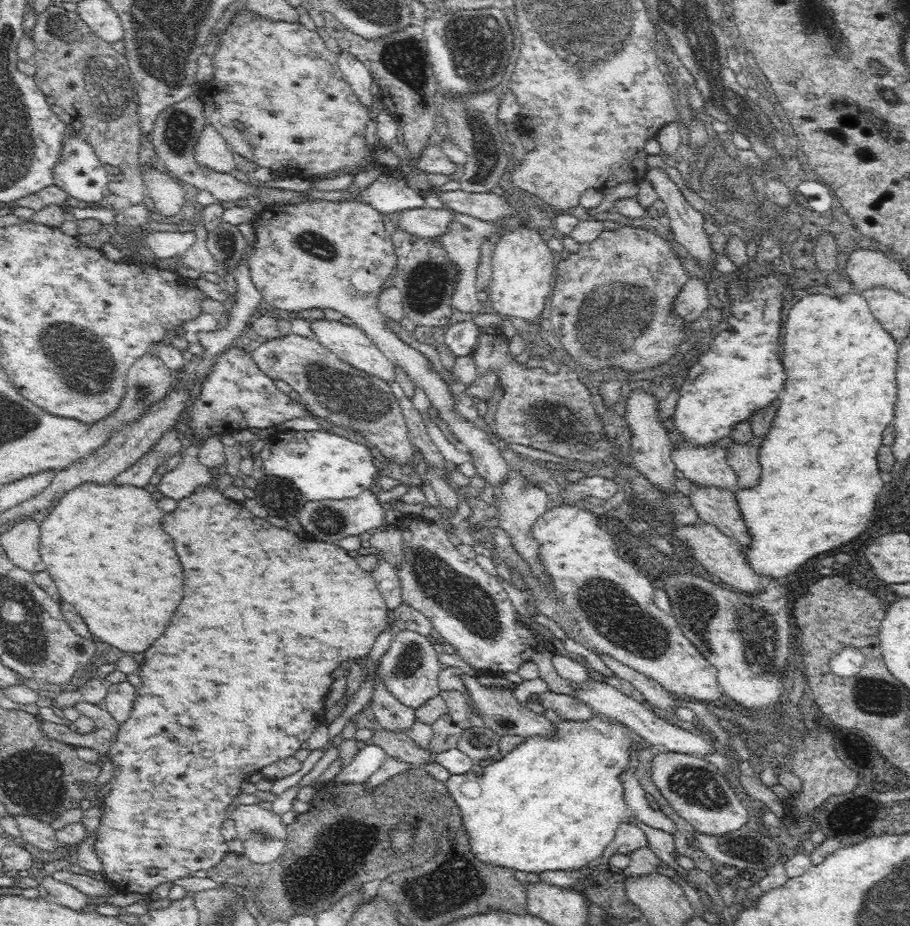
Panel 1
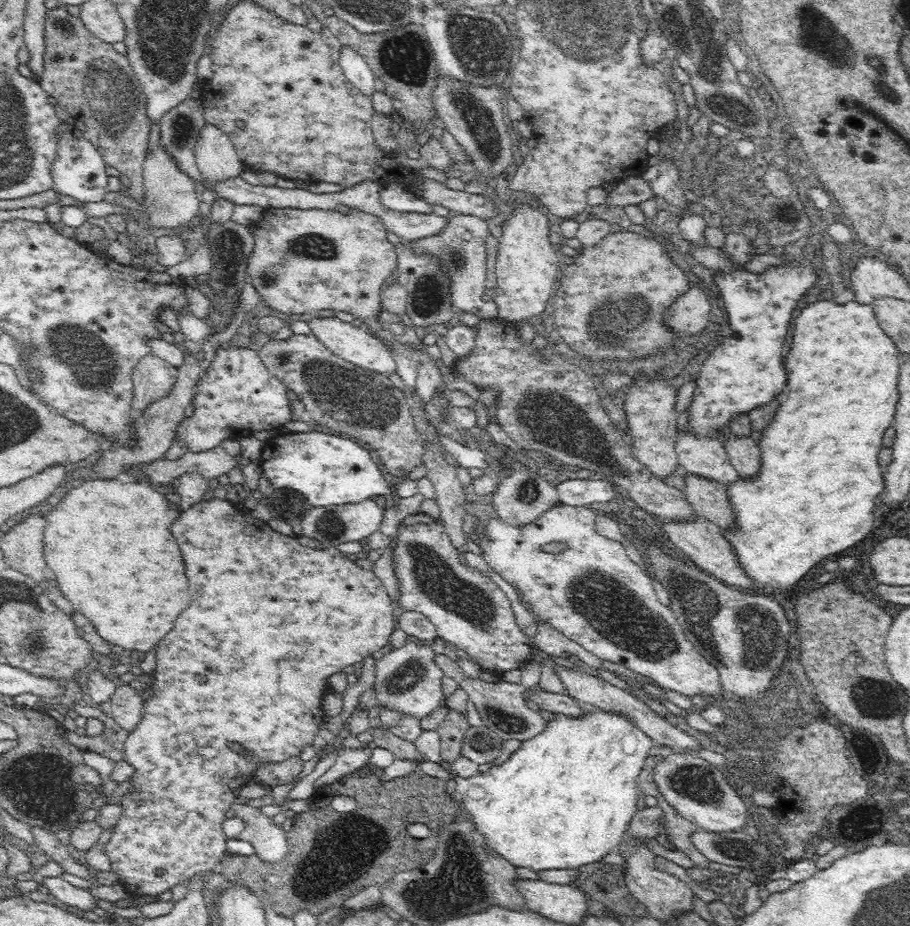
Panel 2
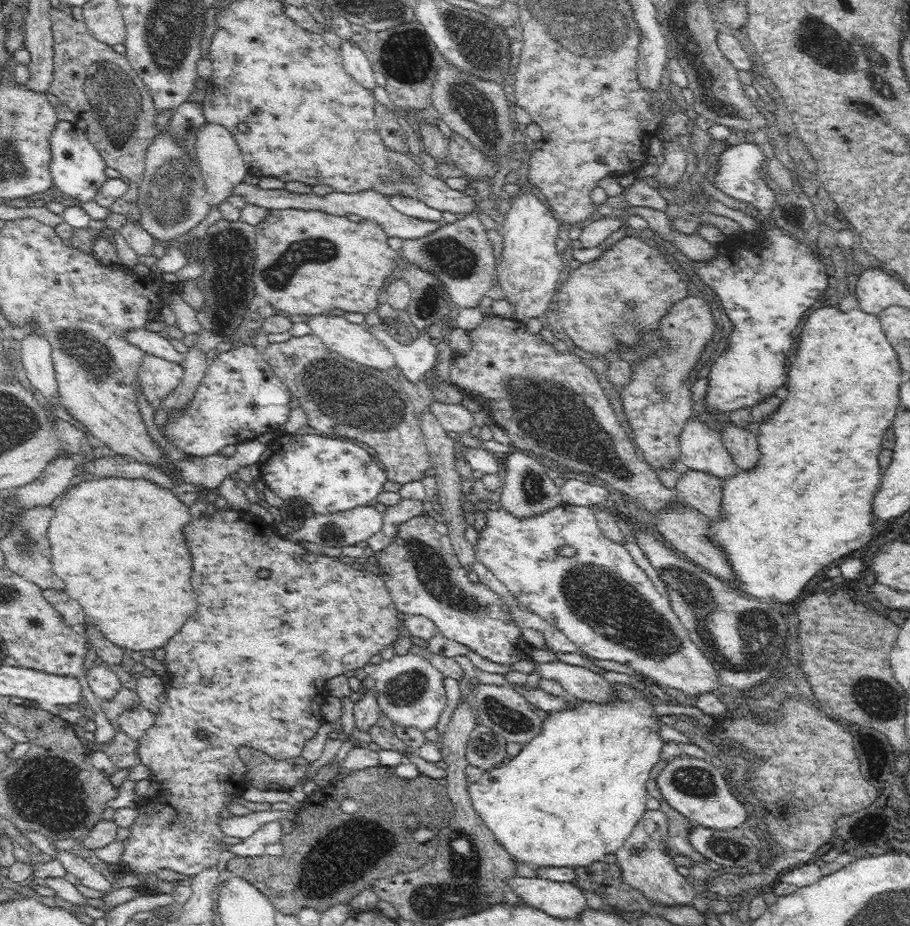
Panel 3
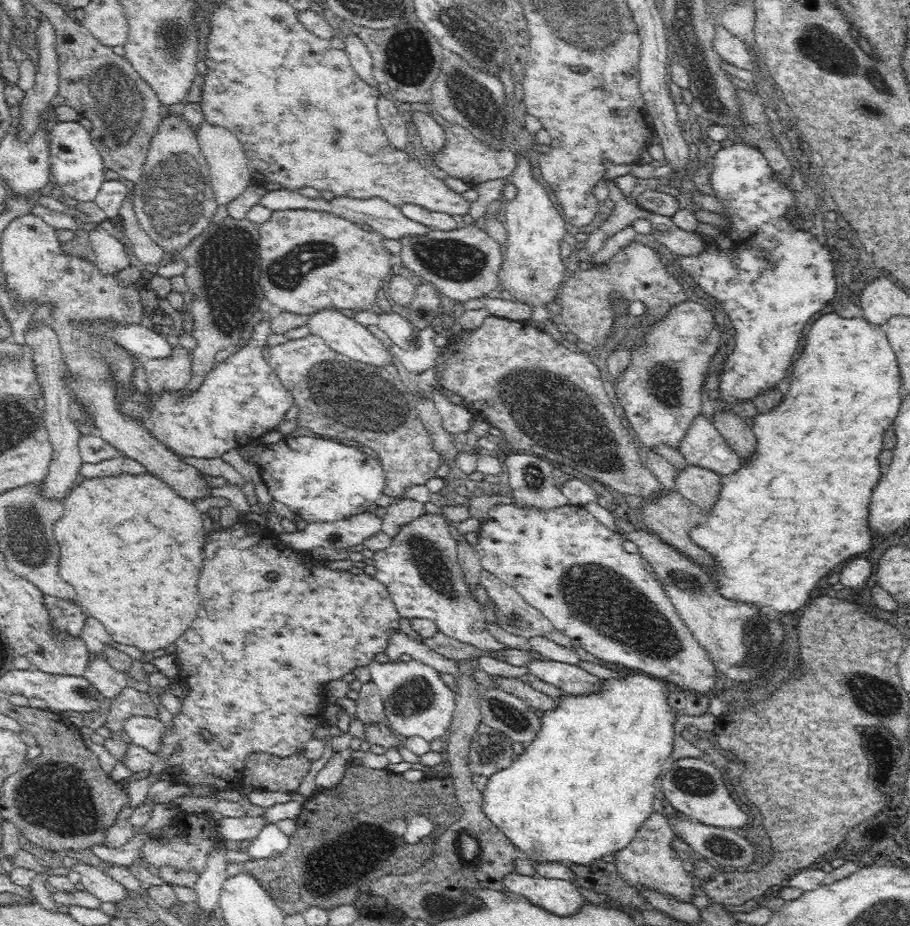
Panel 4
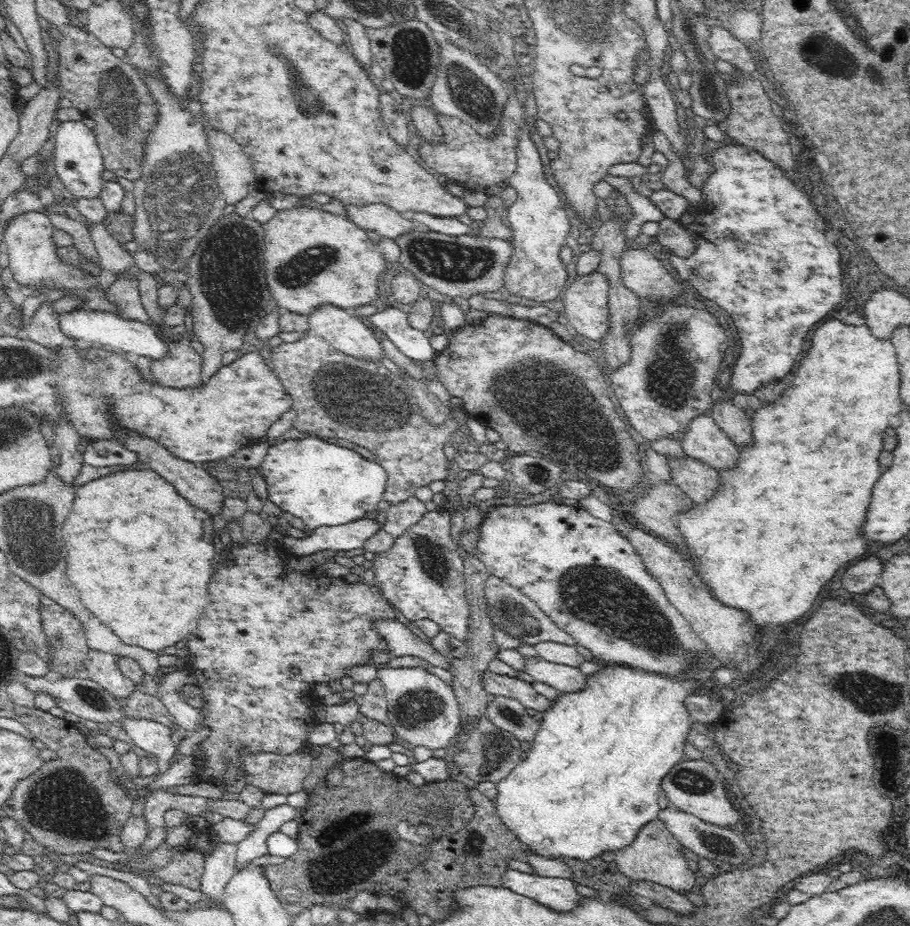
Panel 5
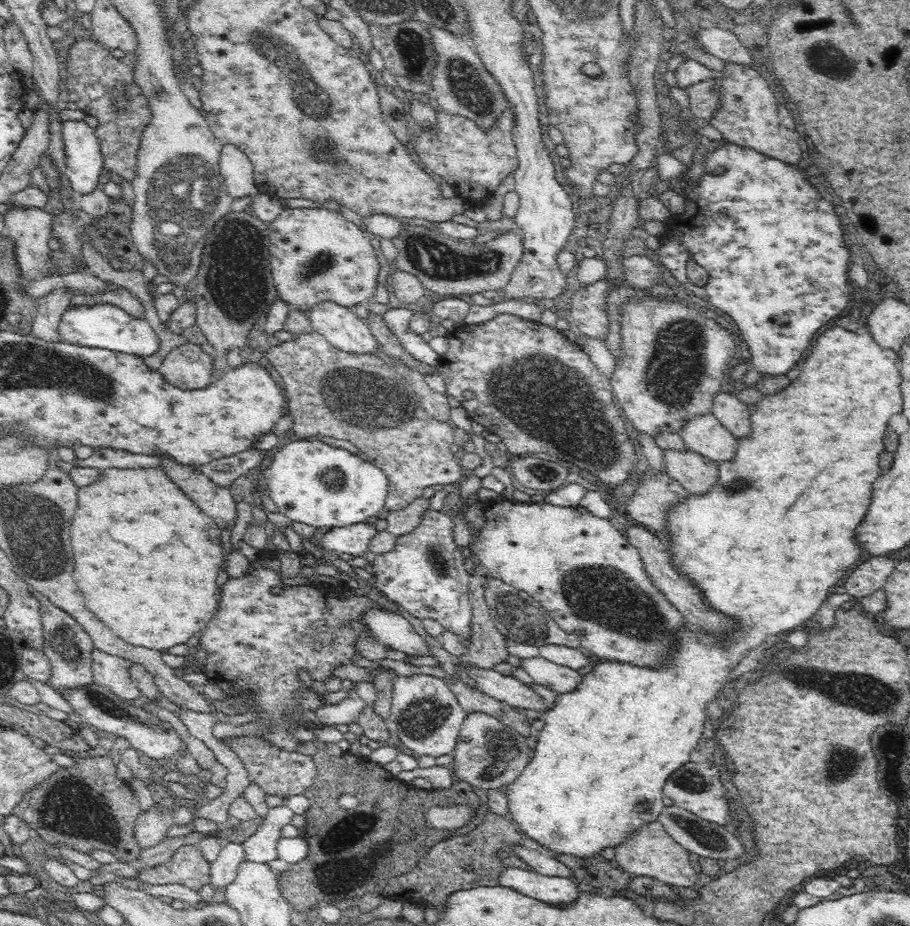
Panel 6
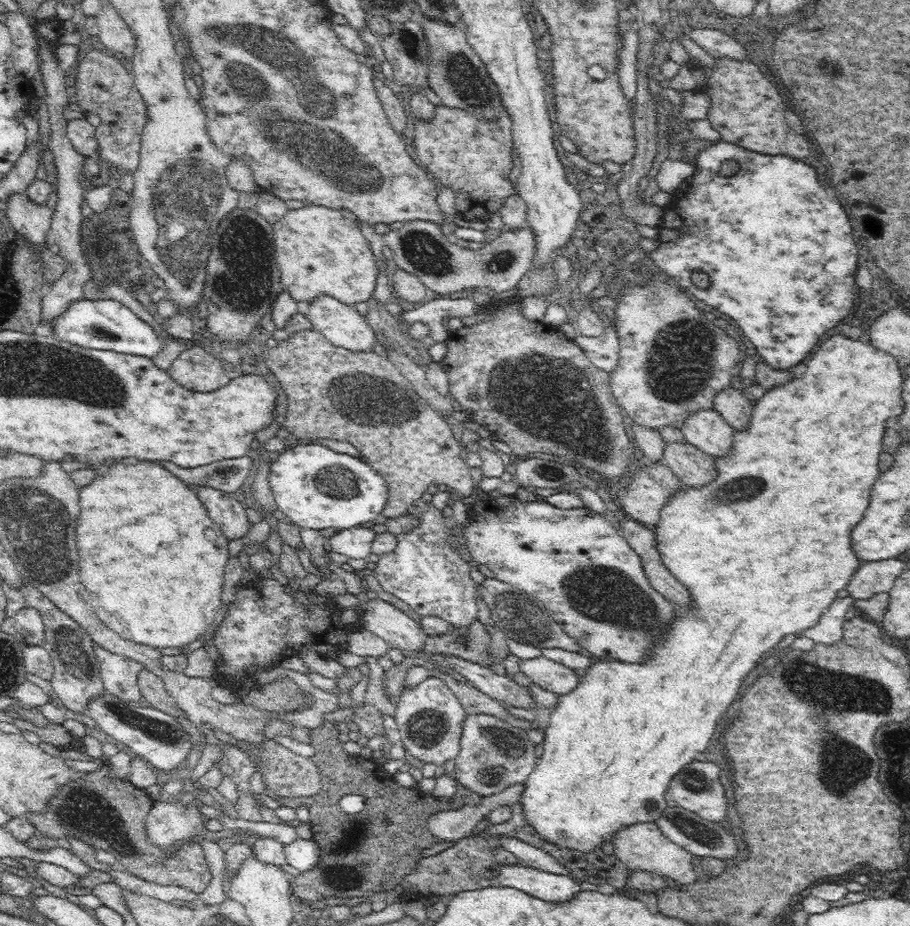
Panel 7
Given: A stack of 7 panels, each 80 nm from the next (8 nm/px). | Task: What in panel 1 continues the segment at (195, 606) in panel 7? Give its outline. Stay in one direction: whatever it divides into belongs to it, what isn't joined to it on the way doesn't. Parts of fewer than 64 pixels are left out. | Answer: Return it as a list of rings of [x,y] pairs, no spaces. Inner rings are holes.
[[[86,482],[63,493],[53,503],[44,521],[40,522],[39,551],[43,563],[47,566],[47,578],[56,582],[55,585],[60,590],[60,596],[76,608],[76,612],[84,618],[84,622],[88,624],[88,628],[94,636],[98,636],[102,642],[108,642],[125,653],[144,652],[158,636],[162,636],[162,632],[170,624],[174,608],[178,608],[178,604],[182,600],[182,566],[180,566],[180,560],[176,556],[174,542],[170,540],[170,536],[166,536],[166,532],[162,532],[162,516],[164,516],[164,512],[158,508],[156,498],[152,498],[152,493],[144,487],[132,484],[113,484],[112,482],[109,484]]]

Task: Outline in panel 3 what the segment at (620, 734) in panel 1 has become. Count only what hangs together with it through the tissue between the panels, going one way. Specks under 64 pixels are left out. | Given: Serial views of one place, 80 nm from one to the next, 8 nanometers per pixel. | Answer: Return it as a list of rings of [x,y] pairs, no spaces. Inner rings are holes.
[[[643,680],[645,690],[648,694],[638,690],[632,685],[612,684],[612,698],[608,702],[592,702],[591,700],[573,700],[568,703],[568,708],[564,710],[552,711],[542,720],[541,732],[533,740],[530,740],[522,747],[521,752],[505,764],[484,773],[484,776],[474,783],[470,783],[469,793],[473,800],[473,809],[480,815],[484,824],[490,828],[497,838],[497,841],[520,862],[532,862],[532,866],[537,867],[568,867],[568,866],[590,866],[593,862],[600,860],[606,854],[614,854],[622,848],[624,841],[631,835],[635,824],[646,812],[646,802],[651,798],[646,787],[646,782],[650,778],[652,769],[662,758],[660,753],[666,741],[660,737],[660,730],[664,728],[659,716],[654,710],[656,705],[652,698],[652,690],[655,686],[648,680]]]

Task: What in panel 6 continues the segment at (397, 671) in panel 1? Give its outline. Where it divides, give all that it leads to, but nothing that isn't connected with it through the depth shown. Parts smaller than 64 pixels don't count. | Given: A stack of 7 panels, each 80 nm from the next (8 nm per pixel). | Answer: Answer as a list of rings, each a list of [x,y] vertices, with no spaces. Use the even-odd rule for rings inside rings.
[[[400,676],[394,682],[392,716],[389,716],[389,719],[399,729],[396,736],[400,736],[400,742],[418,757],[437,758],[445,754],[453,756],[463,720],[467,715],[444,679],[434,676]]]

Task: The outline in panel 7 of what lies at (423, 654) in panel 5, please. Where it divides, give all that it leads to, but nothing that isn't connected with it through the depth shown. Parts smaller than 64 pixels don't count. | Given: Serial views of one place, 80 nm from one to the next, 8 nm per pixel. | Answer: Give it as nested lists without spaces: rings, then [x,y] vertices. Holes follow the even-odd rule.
[[[367,600],[361,627],[401,650],[421,650],[426,635],[411,616],[384,600]]]

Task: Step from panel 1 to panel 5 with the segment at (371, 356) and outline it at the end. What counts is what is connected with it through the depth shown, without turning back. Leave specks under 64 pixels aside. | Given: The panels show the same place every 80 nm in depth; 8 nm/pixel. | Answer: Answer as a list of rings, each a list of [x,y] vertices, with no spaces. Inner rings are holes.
[[[322,304],[307,314],[309,331],[325,338],[332,347],[358,359],[380,360],[382,344],[370,327],[351,311]]]

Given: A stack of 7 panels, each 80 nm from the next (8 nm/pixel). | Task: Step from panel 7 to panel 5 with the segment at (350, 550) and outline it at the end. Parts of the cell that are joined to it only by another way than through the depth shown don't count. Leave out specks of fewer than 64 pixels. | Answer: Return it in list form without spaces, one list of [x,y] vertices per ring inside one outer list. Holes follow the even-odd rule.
[[[366,516],[348,524],[315,528],[312,535],[304,539],[285,535],[284,546],[296,556],[306,556],[318,551],[364,549],[367,540],[380,529],[374,516]]]

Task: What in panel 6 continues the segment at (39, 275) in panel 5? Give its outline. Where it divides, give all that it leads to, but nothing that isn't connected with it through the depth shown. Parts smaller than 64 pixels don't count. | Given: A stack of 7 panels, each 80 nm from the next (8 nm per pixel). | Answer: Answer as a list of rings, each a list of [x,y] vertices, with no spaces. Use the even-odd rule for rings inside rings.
[[[9,204],[5,214],[5,228],[8,228],[8,234],[14,238],[16,257],[18,257],[18,271],[24,278],[34,278],[38,274],[54,274],[48,270],[48,240],[50,240],[51,228],[53,224],[54,213],[45,208],[36,208],[32,206],[17,206]]]

